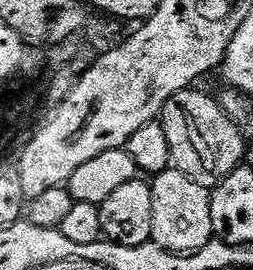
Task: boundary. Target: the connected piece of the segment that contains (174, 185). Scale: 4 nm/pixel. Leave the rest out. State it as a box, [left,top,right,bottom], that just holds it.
[151,167,215,252]

